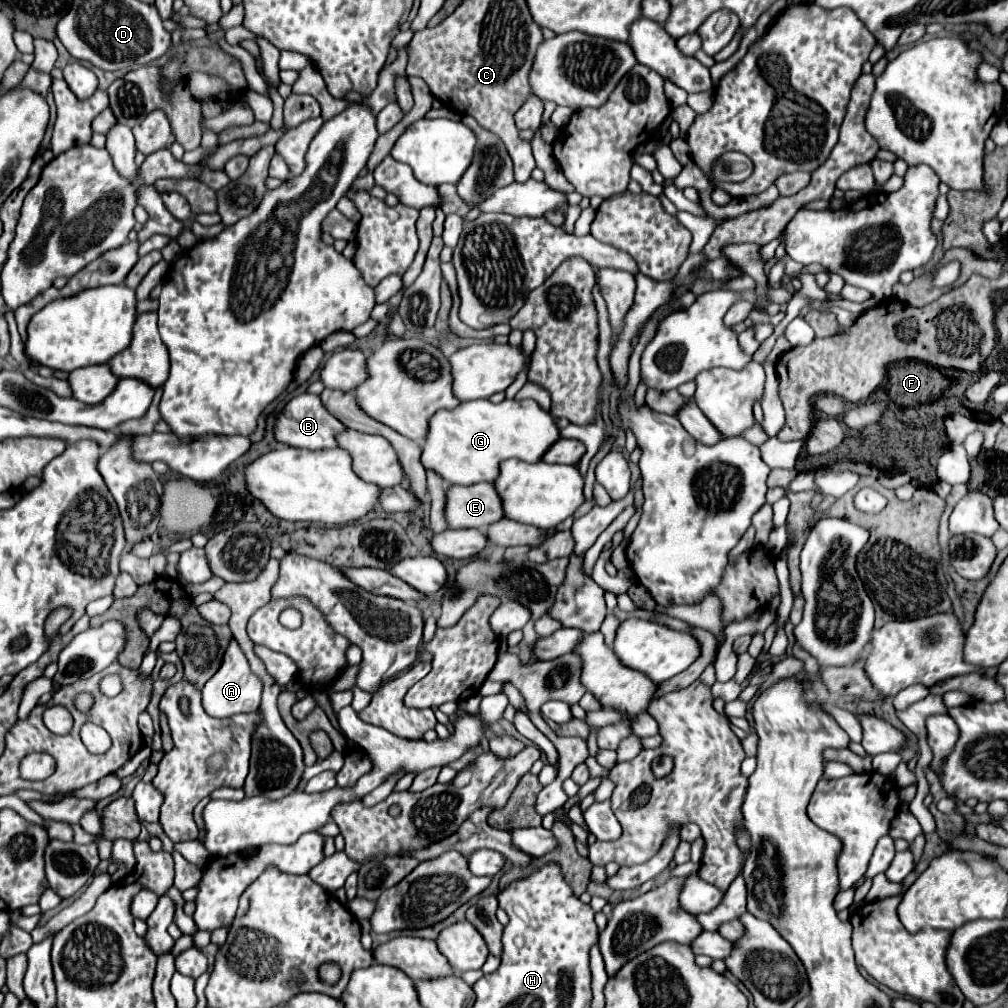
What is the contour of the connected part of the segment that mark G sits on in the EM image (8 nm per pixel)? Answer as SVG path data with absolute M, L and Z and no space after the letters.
M489 400L461 402L453 410L439 410L429 426L429 436L423 446L421 462L425 468L435 470L451 484L471 486L477 482L495 482L499 476L499 464L507 458L519 458L523 462L539 462L543 454L561 438L555 418L543 410L535 400L503 400L501 404L491 404Z

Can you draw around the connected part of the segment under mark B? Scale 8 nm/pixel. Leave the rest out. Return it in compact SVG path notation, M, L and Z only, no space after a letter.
M301 394L293 398L285 410L279 414L275 422L275 438L281 444L293 446L293 448L305 448L305 450L323 450L323 448L339 448L337 436L345 432L347 426L339 422L327 408L323 406L321 398L315 394Z

